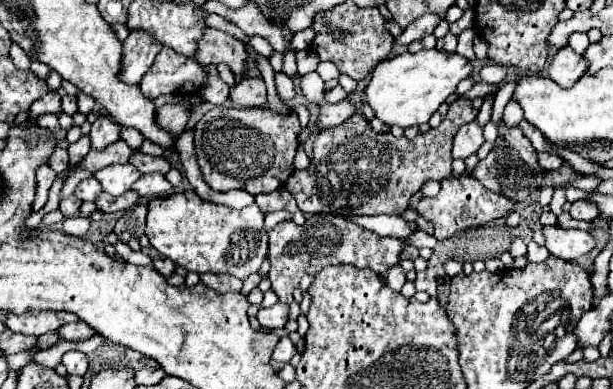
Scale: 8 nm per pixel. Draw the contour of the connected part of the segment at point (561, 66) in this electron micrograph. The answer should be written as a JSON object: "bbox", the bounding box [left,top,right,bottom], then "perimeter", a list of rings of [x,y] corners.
{"bbox":[547,48,585,88],"perimeter":[[[561,48],[547,66],[547,76],[561,88],[571,88],[585,72],[585,58],[575,54],[571,48]]]}

